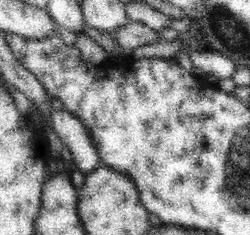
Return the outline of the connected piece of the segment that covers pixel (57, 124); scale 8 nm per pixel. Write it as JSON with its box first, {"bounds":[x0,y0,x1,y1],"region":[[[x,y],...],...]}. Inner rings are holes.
{"bounds":[50,110,103,175],"region":[[[53,110],[50,113],[50,123],[63,145],[69,148],[76,167],[85,175],[103,165],[99,152],[92,144],[88,127],[80,119],[69,111]]]}

